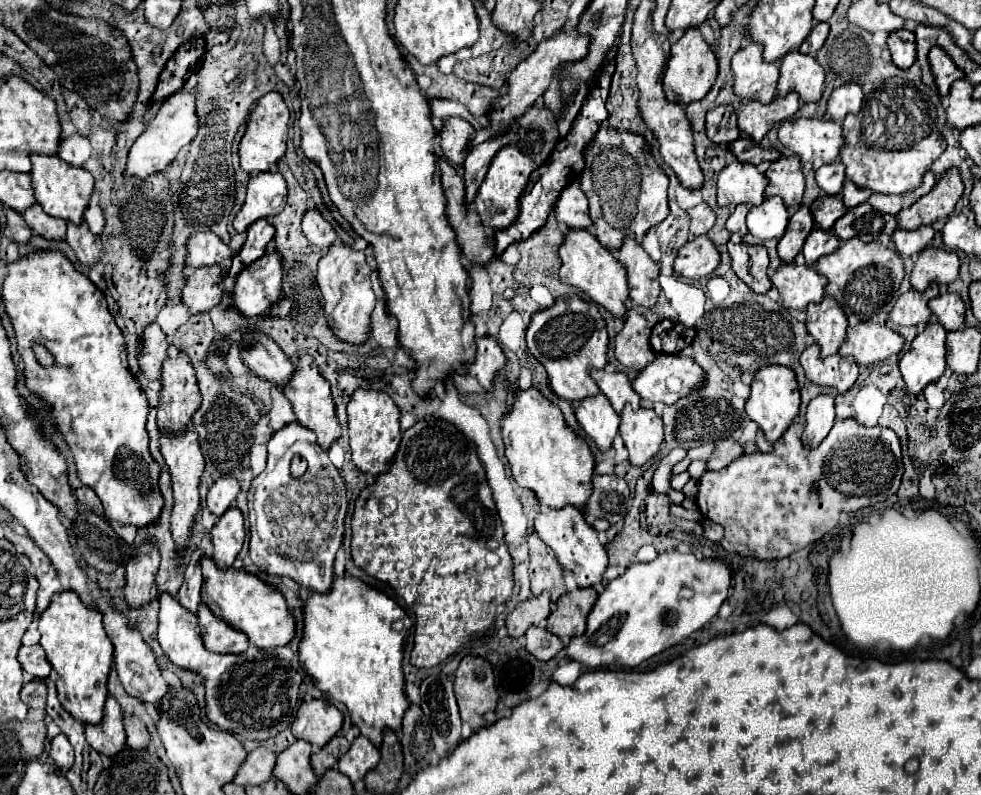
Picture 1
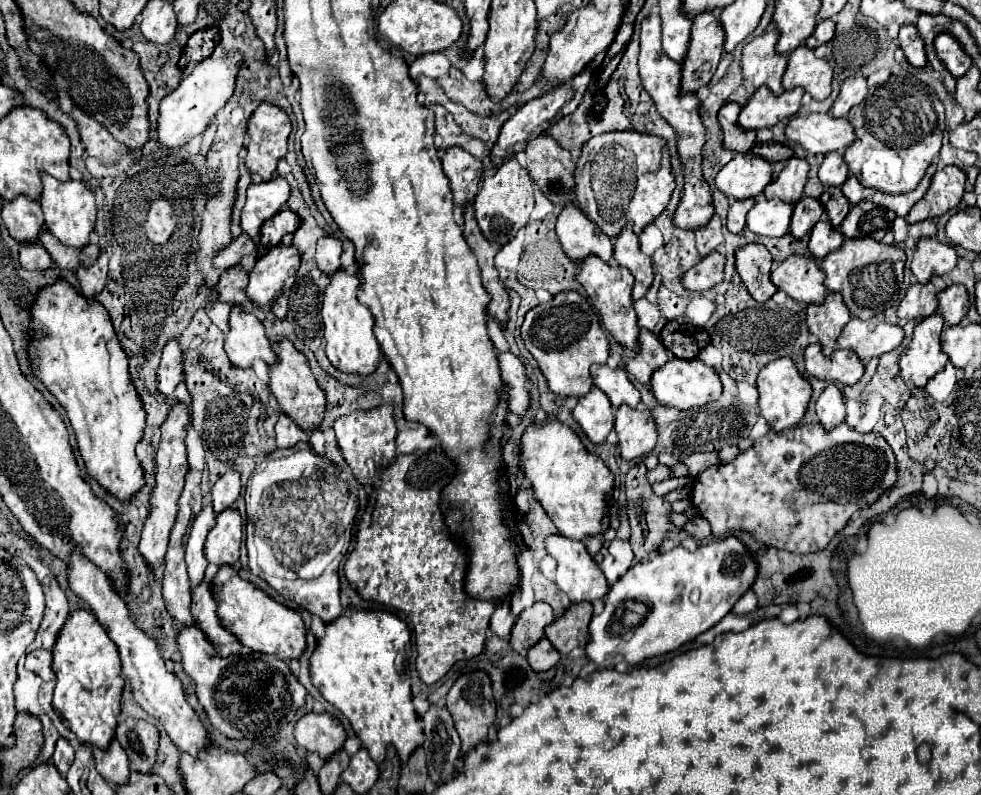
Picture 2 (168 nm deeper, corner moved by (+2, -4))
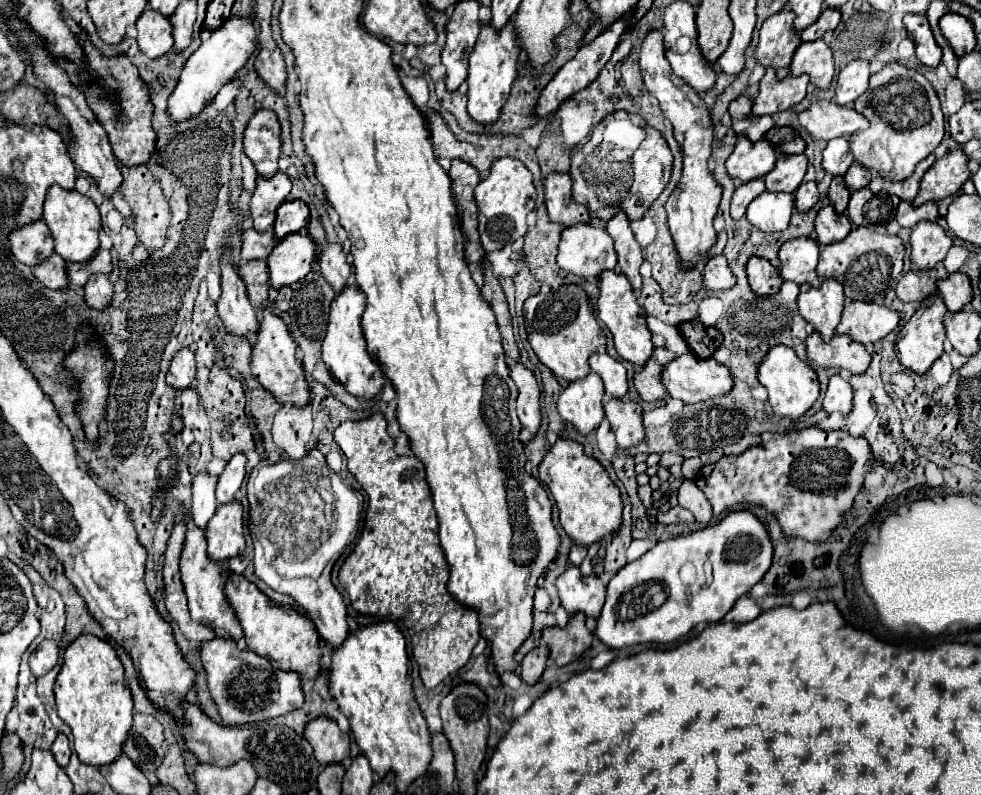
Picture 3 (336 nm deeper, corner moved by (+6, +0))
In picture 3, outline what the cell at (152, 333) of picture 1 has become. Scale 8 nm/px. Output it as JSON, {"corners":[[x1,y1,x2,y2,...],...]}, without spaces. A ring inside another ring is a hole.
{"corners":[[182,348,174,354,174,358,170,360,170,368,166,372,166,382,172,388,188,388,194,380,194,352,190,348]]}

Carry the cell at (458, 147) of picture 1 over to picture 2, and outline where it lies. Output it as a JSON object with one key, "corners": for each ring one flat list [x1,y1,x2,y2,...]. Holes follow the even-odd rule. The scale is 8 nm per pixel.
{"corners":[[454,146,444,154,444,172,450,178,450,186,454,192,454,204,464,210,464,206,474,200,480,180,482,180,482,162,470,156,466,150],[480,174,480,178,475,178]]}

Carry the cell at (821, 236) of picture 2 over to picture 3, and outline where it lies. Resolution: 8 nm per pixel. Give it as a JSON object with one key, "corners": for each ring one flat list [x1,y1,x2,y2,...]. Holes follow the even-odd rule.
{"corners":[[824,206,816,216,816,242,822,246,840,242,848,236,852,224,848,216,836,216,832,206]]}

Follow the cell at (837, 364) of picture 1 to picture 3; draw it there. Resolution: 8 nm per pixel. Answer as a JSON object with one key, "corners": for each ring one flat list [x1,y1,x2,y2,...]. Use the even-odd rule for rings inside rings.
{"corners":[[818,332,806,338,808,360,822,368,844,368,850,374,862,374,870,364,870,354,862,344,856,344,850,336,834,336,830,342,822,342]]}

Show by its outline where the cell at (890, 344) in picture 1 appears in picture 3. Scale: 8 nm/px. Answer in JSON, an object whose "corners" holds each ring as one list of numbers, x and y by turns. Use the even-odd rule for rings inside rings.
{"corners":[[850,302,844,306,836,334,846,334,864,346,872,346,894,332,898,324,900,314,886,306,878,306,874,302]]}

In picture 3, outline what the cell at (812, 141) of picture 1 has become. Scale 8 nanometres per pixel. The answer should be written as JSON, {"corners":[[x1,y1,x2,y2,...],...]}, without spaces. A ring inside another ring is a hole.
{"corners":[[814,102,808,110,798,114,800,128,806,130,814,140,848,138,850,134,868,128,868,120,854,108,840,108,836,102]]}

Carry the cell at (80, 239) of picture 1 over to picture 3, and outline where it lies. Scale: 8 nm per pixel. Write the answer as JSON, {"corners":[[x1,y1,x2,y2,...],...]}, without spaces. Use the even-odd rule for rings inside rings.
{"corners":[[100,272,92,274,88,284,84,286,86,304,92,308,98,308,98,310,104,310,110,302,110,296,112,296,112,282]]}

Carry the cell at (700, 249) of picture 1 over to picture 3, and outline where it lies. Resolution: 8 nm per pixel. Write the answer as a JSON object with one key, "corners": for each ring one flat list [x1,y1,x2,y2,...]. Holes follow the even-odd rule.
{"corners":[[724,256,708,258,704,274,702,274,702,284,706,290,724,290,724,288,730,288,732,284,736,284,736,278,732,276]]}

